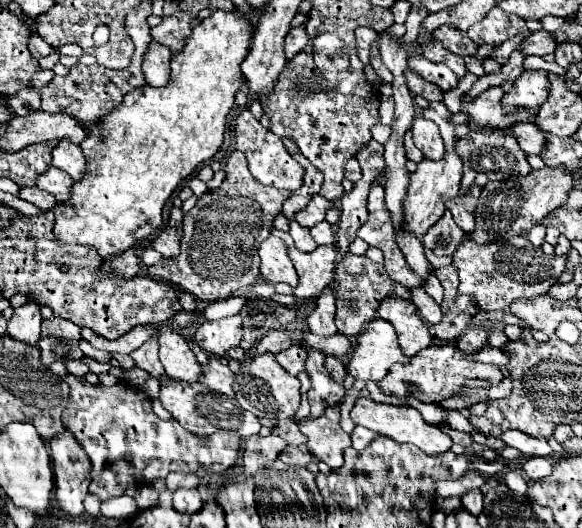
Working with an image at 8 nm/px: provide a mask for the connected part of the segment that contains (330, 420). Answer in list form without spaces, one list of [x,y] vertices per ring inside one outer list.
[[[339,407],[325,409],[319,419],[303,419],[299,429],[309,439],[307,447],[311,455],[327,463],[331,469],[343,465],[343,451],[351,445],[351,437],[339,425]]]

